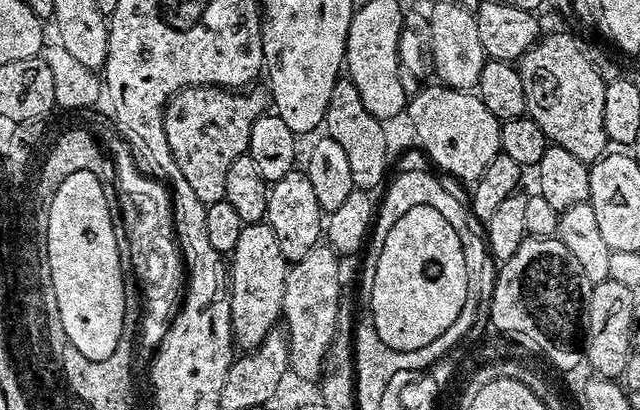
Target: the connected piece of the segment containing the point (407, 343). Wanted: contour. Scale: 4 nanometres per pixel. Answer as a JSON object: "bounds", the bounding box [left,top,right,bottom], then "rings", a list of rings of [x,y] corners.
{"bounds":[368,206,468,353],"rings":[[[416,206],[407,211],[392,226],[377,260],[376,275],[368,294],[368,316],[374,321],[379,337],[398,353],[416,353],[424,346],[444,335],[464,307],[468,295],[464,248],[455,228],[434,207]]]}

